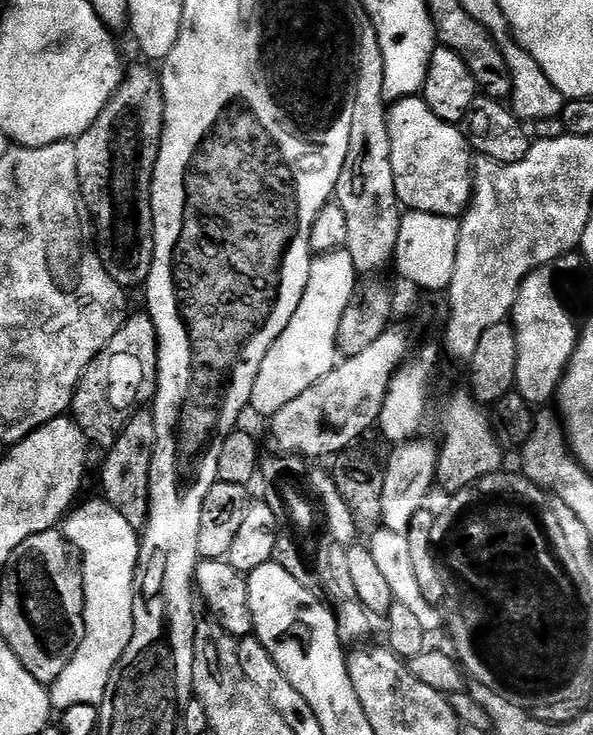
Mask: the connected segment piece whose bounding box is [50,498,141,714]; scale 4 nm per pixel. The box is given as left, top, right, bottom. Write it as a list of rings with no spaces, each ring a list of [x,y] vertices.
[[[103,498],[82,504],[73,507],[62,521],[64,537],[78,553],[82,565],[84,633],[74,658],[70,658],[70,666],[50,686],[52,707],[60,714],[70,707],[98,706],[104,701],[106,686],[122,654],[126,654],[130,638],[134,638],[136,625],[136,563],[140,557],[141,533]]]

